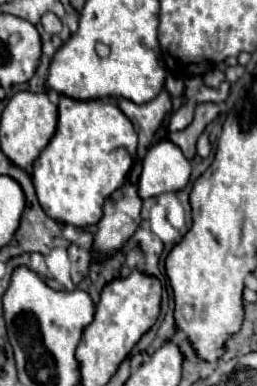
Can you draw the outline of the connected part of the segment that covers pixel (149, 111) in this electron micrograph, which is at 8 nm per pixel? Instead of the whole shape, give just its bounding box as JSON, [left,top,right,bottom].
[115,90,171,158]

